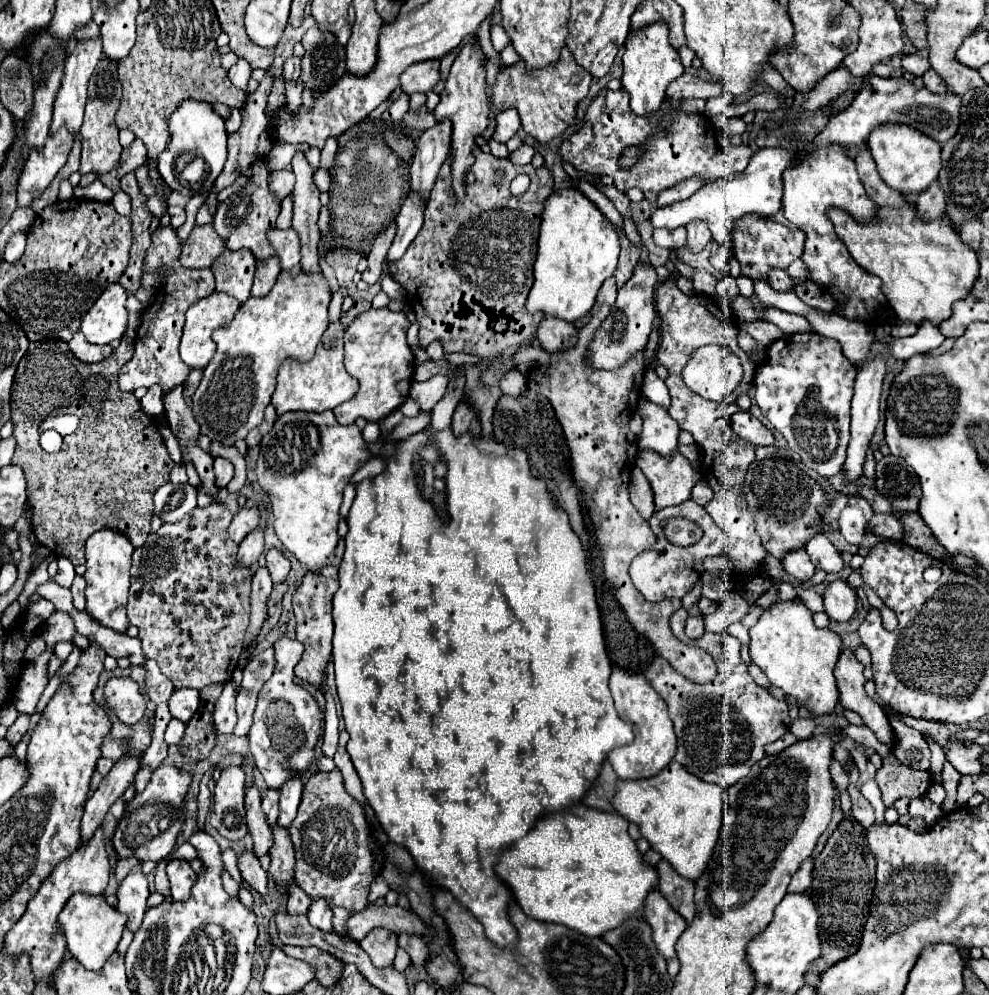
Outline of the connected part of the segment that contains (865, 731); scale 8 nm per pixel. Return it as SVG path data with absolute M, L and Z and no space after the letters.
M852 725L843 728L844 735L851 738L855 742L861 743L875 750L880 756L884 757L890 753L887 745L880 743L874 733L866 725Z

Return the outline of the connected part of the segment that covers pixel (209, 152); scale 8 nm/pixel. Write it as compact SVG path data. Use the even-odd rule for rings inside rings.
M184 101L178 111L174 111L174 115L170 117L170 141L166 145L166 149L160 153L158 157L158 171L162 173L162 179L174 189L174 191L180 191L186 195L186 187L178 181L178 173L176 173L176 161L182 153L194 153L198 157L202 157L208 165L208 175L204 179L204 189L208 189L218 173L222 171L224 163L226 163L226 155L228 155L228 149L226 149L226 139L228 139L228 133L226 133L226 127L224 127L224 119L220 115L216 115L212 111L212 105L208 103L202 103L202 101Z

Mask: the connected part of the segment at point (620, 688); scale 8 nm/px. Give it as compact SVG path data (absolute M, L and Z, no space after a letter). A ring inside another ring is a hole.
M614 669L610 675L610 691L616 703L618 715L632 723L634 727L634 743L618 747L610 751L610 763L616 771L616 775L622 781L636 781L636 779L650 779L658 775L676 755L676 733L672 719L668 715L666 701L650 687L650 683L644 679L644 675L628 673L624 669Z

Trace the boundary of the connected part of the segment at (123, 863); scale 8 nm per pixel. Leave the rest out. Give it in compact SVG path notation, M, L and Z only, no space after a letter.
M128 857L128 859L120 859L118 861L118 865L116 865L116 869L114 869L114 877L116 877L116 881L118 883L122 883L122 877L126 877L128 873L130 873L130 869L132 867L136 867L140 861L136 859L136 857Z

